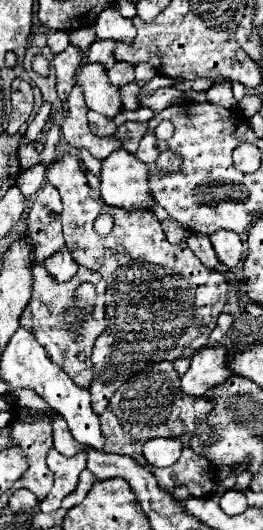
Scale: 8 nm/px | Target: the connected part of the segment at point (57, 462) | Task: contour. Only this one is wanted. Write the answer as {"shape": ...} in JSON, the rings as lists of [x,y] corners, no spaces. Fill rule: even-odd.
{"shape":[[[51,449],[47,453],[47,465],[55,473],[55,485],[47,499],[39,503],[39,509],[43,513],[55,513],[61,507],[61,501],[75,491],[79,473],[85,469],[85,453],[79,453],[75,457],[65,457],[59,451]]]}

